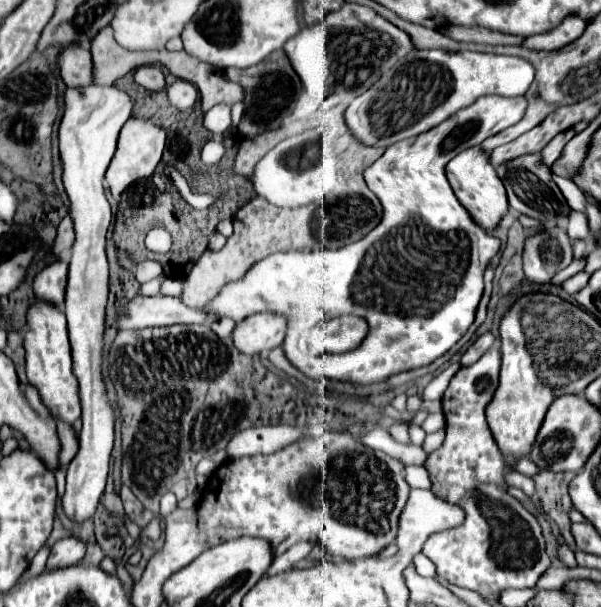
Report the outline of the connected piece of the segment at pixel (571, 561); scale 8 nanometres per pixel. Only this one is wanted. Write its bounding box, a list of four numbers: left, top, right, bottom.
[553,544,577,568]

